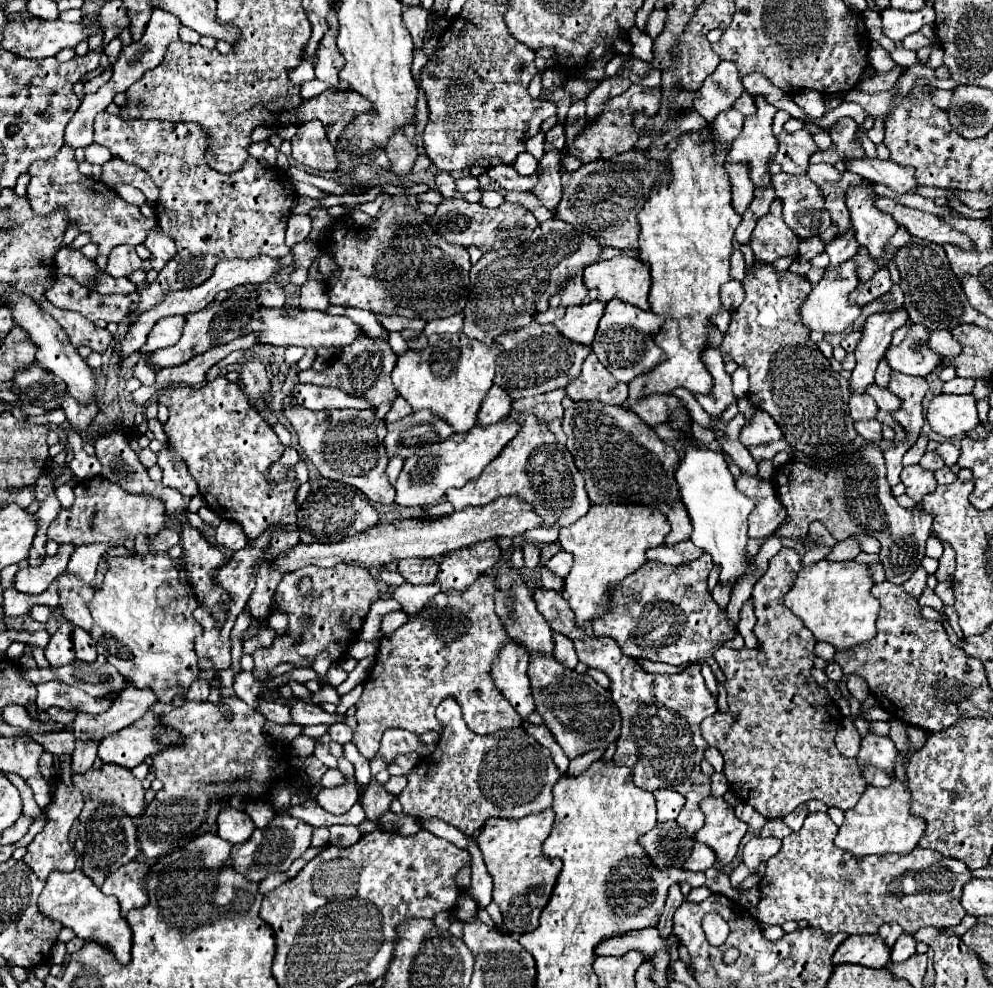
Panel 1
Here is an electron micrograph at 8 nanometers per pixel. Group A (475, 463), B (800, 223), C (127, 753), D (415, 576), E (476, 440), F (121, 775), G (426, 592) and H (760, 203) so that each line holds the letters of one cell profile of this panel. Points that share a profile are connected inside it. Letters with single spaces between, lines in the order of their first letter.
A E
B
C
D
F
G
H

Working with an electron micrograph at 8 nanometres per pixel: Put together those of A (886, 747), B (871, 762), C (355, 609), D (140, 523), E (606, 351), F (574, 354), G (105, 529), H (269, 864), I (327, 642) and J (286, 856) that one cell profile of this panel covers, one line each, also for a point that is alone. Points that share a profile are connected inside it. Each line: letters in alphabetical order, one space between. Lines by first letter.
A B
C I
D G
E
F
H J

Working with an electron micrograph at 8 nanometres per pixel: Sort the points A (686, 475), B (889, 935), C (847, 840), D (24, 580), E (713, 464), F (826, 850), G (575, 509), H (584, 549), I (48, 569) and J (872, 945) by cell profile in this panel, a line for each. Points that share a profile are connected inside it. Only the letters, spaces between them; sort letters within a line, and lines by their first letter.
A E
B
C
D I
F
G
H
J

